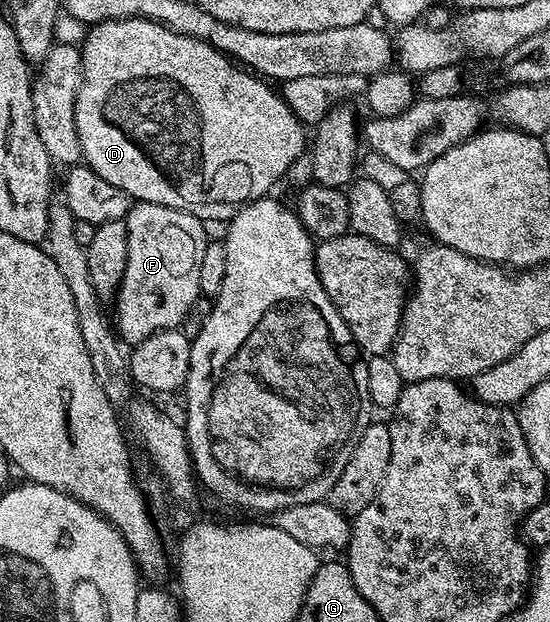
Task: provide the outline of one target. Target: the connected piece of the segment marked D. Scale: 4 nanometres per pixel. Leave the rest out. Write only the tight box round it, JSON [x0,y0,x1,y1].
[75,18,305,223]

